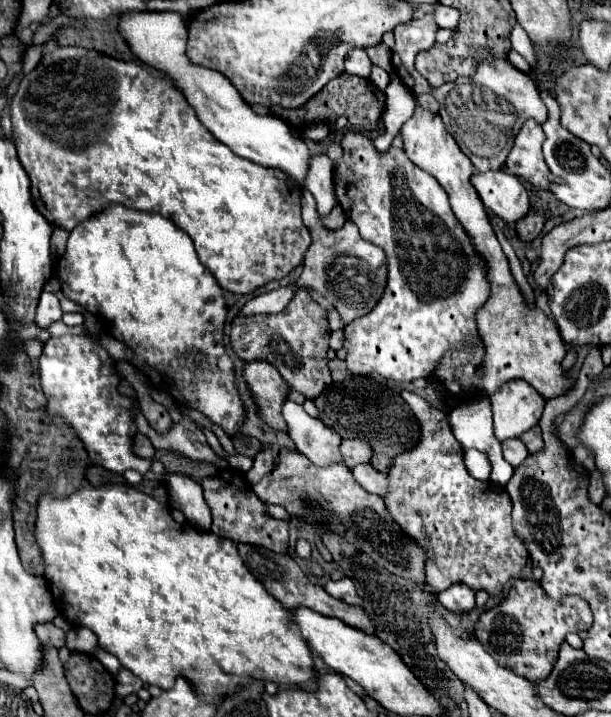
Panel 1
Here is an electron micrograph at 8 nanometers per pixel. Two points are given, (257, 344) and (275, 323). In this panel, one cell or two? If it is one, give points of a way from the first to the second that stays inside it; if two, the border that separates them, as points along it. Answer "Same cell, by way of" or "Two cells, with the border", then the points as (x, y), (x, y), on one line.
Same cell, by way of (270, 331)

